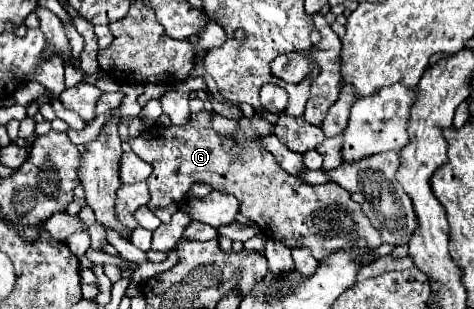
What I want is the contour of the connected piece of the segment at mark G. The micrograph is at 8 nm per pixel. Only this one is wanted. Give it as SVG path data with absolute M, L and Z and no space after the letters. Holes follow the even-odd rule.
M202 109L192 113L186 129L154 125L132 139L127 125L119 123L118 132L121 140L130 143L132 151L154 169L146 181L150 189L148 209L162 223L170 221L190 185L202 181L222 193L234 195L240 203L240 213L254 221L266 237L270 231L274 239L284 241L288 247L304 245L318 261L338 249L350 251L360 237L366 239L370 247L378 249L382 245L380 233L370 225L360 205L350 199L346 189L336 183L306 185L282 171L274 157L268 151L262 151L260 143L254 143L260 137L272 135L272 127L274 125L258 113L254 113L254 117L228 119L220 113ZM230 135L234 135L236 141L230 141Z

